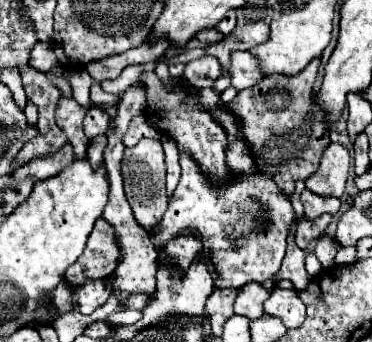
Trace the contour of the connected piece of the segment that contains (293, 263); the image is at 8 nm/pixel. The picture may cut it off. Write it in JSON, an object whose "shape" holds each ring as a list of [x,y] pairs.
{"shape":[[[294,226],[290,228],[290,234],[288,234],[288,248],[286,248],[286,256],[282,260],[282,268],[280,272],[276,274],[276,280],[292,280],[294,282],[294,288],[296,290],[306,290],[308,288],[308,282],[312,280],[310,274],[306,272],[304,268],[304,260],[306,260],[306,252],[300,250],[294,242]]]}

